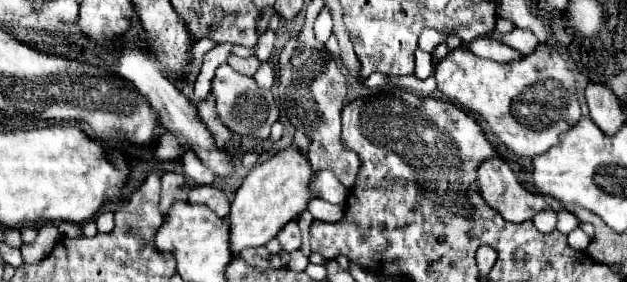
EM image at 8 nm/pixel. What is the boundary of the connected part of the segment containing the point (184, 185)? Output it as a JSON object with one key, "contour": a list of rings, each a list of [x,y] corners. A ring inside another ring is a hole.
{"contour":[[[166,172],[162,176],[162,196],[160,196],[160,212],[166,216],[174,202],[186,202],[190,192],[190,182],[186,176],[176,172]]]}

